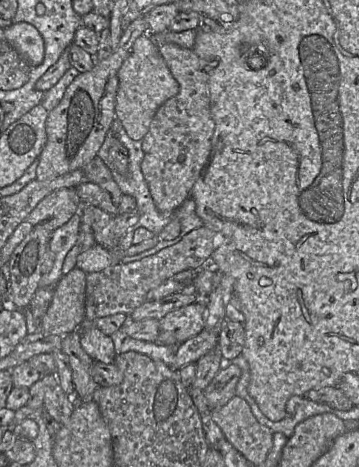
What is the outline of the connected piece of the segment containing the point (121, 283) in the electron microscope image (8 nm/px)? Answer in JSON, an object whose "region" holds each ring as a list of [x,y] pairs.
{"region":[[[203,225],[154,255],[126,264],[117,263],[100,272],[86,274],[85,321],[94,321],[117,313],[131,315],[147,301],[148,292],[167,279],[184,270],[198,271],[207,266],[216,245],[216,233]]]}

